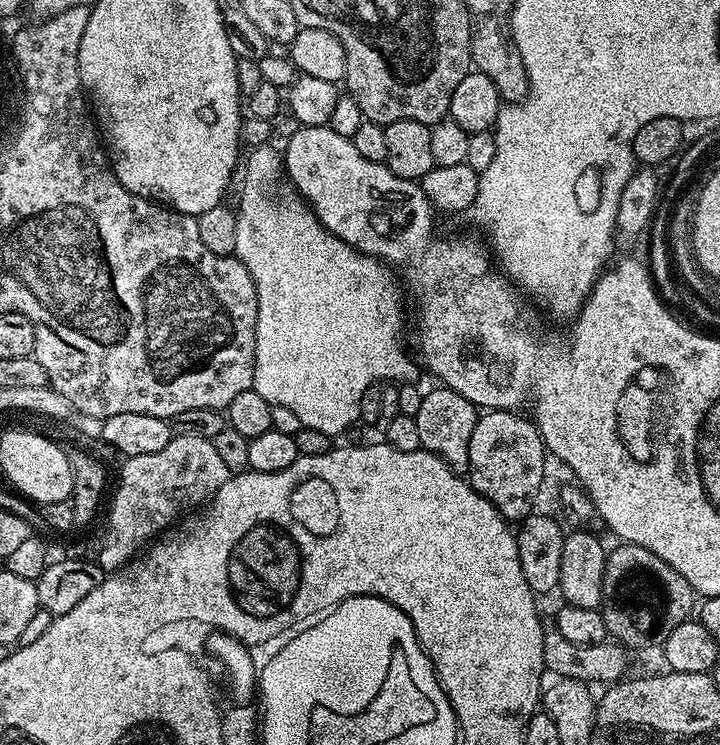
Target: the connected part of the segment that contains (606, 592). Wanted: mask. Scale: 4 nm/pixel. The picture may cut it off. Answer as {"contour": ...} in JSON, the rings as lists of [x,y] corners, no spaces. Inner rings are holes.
{"contour":[[[620,542],[617,545],[606,555],[600,603],[609,637],[628,650],[663,645],[664,639],[693,615],[694,593],[690,582],[674,566],[662,562],[658,554],[637,544]]]}

